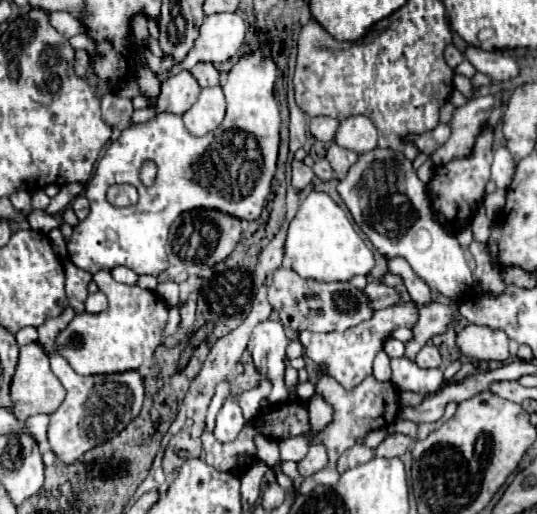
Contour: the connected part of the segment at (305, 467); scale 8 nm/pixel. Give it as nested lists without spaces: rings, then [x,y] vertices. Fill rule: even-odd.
[[[314,443],[308,451],[308,455],[298,463],[298,473],[302,477],[310,477],[316,471],[320,471],[328,463],[328,453],[322,443]]]

